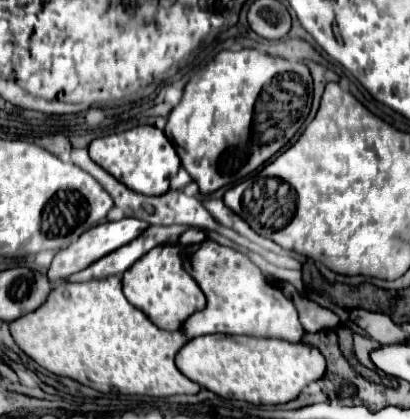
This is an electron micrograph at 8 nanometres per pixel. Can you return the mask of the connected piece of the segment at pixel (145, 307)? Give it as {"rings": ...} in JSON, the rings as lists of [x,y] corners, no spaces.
{"rings":[[[177,244],[157,246],[149,254],[139,258],[123,274],[123,294],[135,308],[147,314],[155,326],[167,332],[179,330],[193,312],[205,306],[205,294],[201,292],[197,282],[183,270],[181,250]]]}

